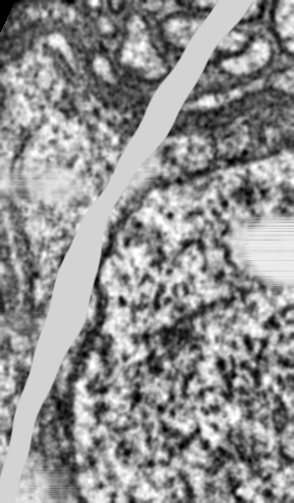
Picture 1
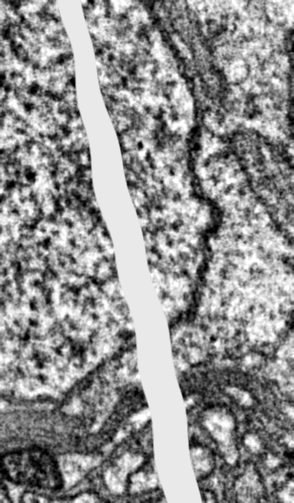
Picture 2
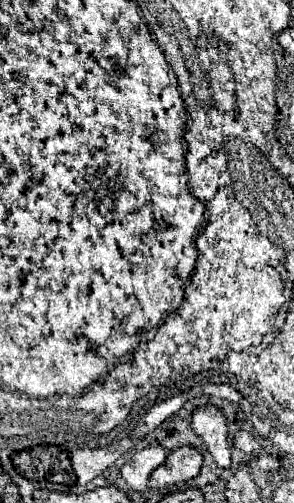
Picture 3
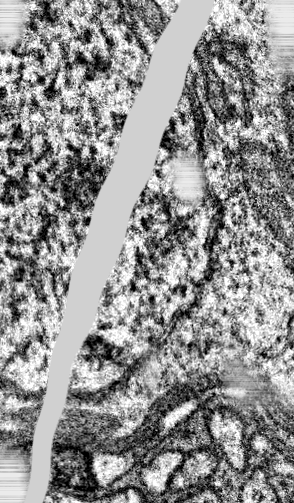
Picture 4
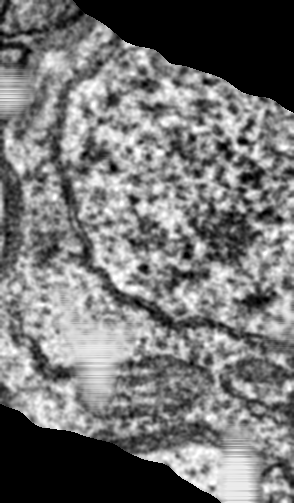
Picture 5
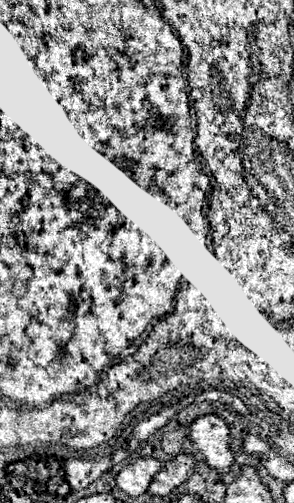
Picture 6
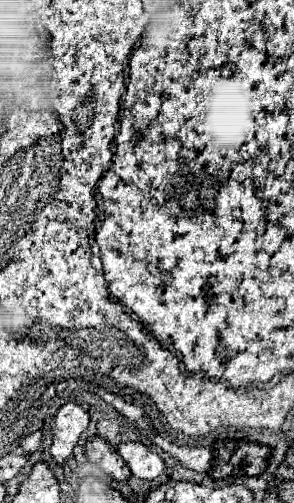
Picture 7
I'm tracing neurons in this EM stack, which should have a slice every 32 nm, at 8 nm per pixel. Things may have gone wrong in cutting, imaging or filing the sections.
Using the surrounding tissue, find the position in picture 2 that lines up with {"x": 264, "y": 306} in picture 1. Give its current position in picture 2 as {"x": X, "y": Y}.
{"x": 9, "y": 247}

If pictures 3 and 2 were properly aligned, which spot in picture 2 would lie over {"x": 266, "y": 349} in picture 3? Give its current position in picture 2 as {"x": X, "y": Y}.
{"x": 279, "y": 346}

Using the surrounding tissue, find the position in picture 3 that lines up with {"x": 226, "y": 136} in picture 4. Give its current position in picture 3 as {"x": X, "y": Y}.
{"x": 212, "y": 132}

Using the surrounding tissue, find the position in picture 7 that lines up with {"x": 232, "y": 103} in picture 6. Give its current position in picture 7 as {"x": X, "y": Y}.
{"x": 73, "y": 116}

